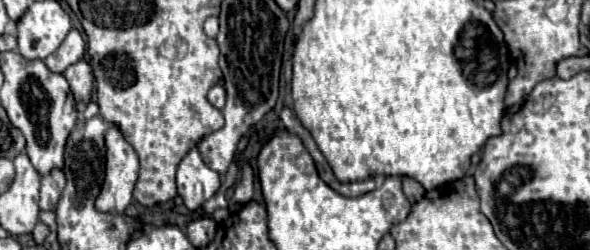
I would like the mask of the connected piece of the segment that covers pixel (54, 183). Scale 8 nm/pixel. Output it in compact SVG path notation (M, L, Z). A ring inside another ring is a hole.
M54 168L54 172L48 172L46 176L42 176L42 184L40 184L40 208L42 210L56 210L64 184L66 180L60 168Z

